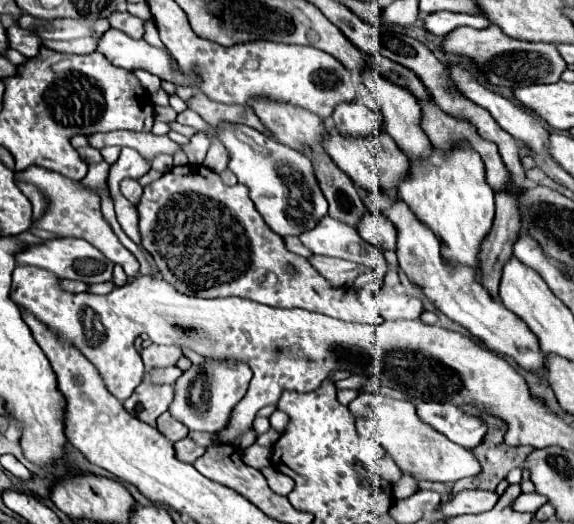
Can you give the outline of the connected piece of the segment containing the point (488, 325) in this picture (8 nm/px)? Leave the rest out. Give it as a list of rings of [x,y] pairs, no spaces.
[[[371,192],[365,202],[371,210],[385,212],[393,220],[399,232],[397,236],[399,268],[407,274],[411,284],[423,290],[437,308],[443,308],[443,314],[447,314],[451,320],[459,322],[461,326],[469,328],[469,332],[475,338],[483,340],[483,344],[491,352],[509,356],[523,370],[533,372],[539,378],[545,378],[547,374],[545,354],[541,352],[535,334],[511,310],[507,310],[501,302],[491,298],[489,292],[475,280],[475,276],[471,276],[471,272],[467,272],[465,268],[459,268],[459,272],[447,272],[447,268],[443,268],[443,260],[439,258],[439,242],[435,234],[431,234],[431,230],[415,218],[415,214],[407,208],[403,200],[391,202],[383,196],[383,192]]]

